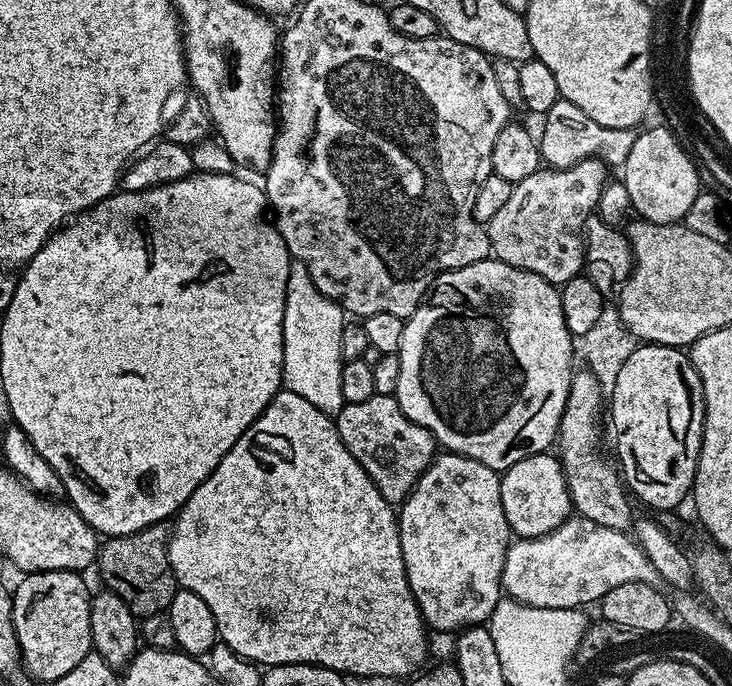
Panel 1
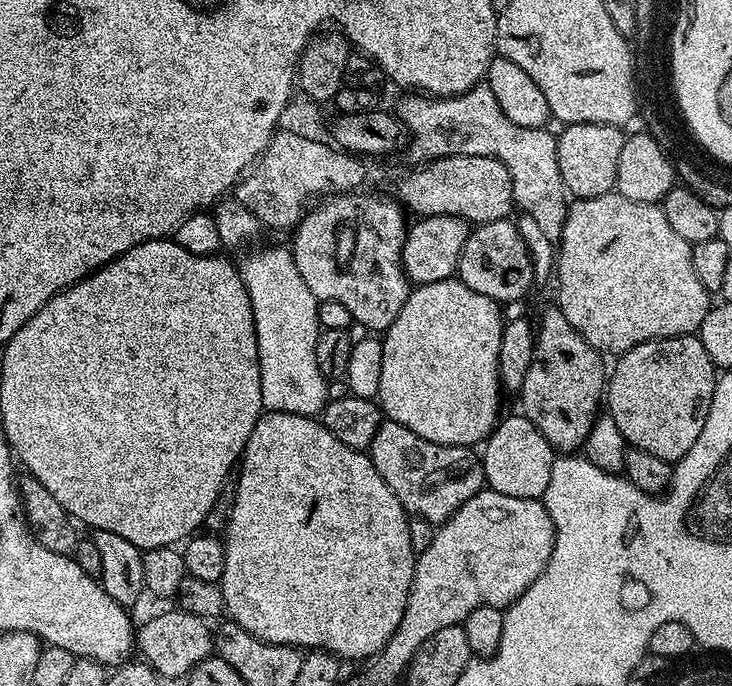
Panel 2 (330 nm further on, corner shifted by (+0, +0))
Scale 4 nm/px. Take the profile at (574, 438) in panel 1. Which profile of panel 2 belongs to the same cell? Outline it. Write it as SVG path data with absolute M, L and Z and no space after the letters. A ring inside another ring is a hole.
M558 306L542 309L535 329L536 349L530 370L526 370L526 382L522 382L518 393L519 411L538 426L553 449L583 449L606 396L605 357L566 322L566 314Z

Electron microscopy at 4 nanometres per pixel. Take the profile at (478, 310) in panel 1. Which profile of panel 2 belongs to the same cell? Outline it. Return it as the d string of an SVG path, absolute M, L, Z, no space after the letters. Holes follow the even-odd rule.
M458 278L415 285L409 291L398 318L382 334L382 386L378 403L389 420L414 430L426 442L472 448L483 445L501 419L502 385L498 370L498 346L506 323L500 317L501 305L470 290Z

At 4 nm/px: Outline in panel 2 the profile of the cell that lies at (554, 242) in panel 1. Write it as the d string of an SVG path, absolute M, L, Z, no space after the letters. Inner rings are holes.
M511 219L478 224L469 231L466 246L462 246L458 279L466 286L470 286L470 290L478 290L478 294L486 294L486 298L497 302L520 300L527 294L528 287L534 284L531 256Z

